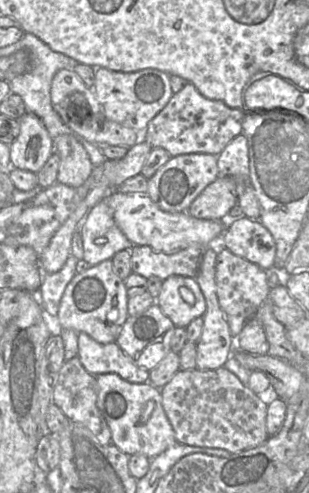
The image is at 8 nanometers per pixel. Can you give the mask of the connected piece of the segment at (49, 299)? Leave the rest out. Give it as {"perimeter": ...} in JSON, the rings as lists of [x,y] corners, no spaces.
{"perimeter":[[[70,255],[63,267],[52,274],[45,273],[38,289],[38,304],[51,316],[57,316],[60,300],[68,283],[76,273],[77,260]]]}

